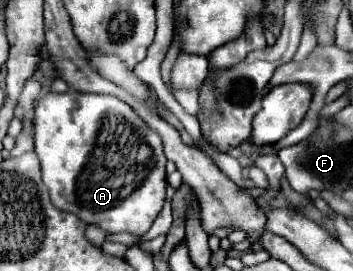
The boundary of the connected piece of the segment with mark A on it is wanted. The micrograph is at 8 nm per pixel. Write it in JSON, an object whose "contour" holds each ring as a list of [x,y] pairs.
{"contour":[[[48,92],[34,108],[34,150],[40,158],[42,180],[58,210],[72,212],[86,224],[98,224],[108,234],[130,232],[144,236],[166,200],[166,158],[156,134],[124,100],[112,94]]]}

